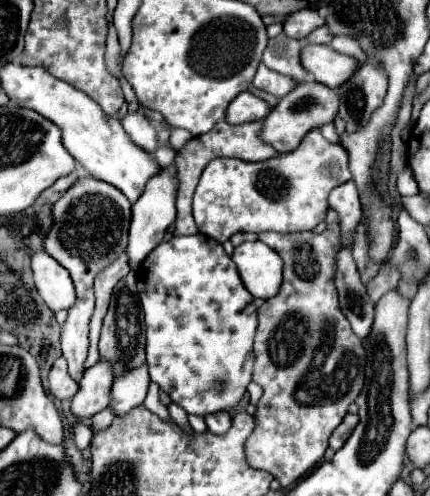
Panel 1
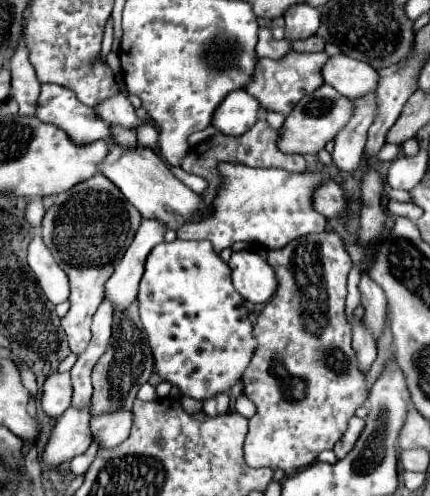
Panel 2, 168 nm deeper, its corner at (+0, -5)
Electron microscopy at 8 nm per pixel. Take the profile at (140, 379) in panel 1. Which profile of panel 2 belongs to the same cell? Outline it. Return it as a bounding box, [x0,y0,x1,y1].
[89,410,131,448]

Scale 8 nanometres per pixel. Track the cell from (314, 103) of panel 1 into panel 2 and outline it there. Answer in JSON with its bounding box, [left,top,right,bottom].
[277,84,353,154]

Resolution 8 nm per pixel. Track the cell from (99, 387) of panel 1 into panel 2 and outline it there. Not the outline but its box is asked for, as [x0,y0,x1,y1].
[41,406,89,470]

